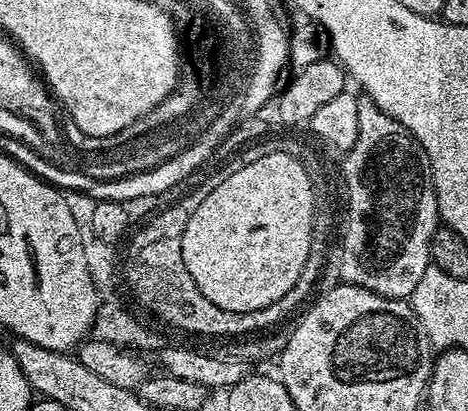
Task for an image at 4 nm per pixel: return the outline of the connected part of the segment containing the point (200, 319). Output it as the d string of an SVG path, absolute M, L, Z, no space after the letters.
M176 239L158 242L158 246L154 246L154 256L144 256L142 270L140 270L140 286L128 286L128 288L132 296L138 299L148 311L155 312L164 323L171 324L174 328L195 332L198 336L242 338L247 334L258 334L263 330L273 329L278 326L273 324L288 319L294 311L297 313L311 299L310 291L313 290L314 283L317 282L321 272L322 252L318 246L314 246L308 254L308 262L304 262L304 270L300 270L300 278L296 278L296 286L292 286L292 290L288 290L284 298L276 298L276 302L272 302L272 306L264 306L264 310L229 312L216 306L216 302L208 302L200 286L192 282L192 274L188 274L188 266L184 266L181 239Z

